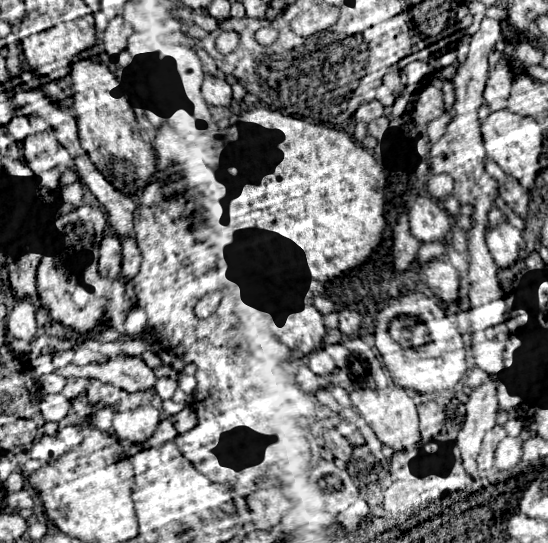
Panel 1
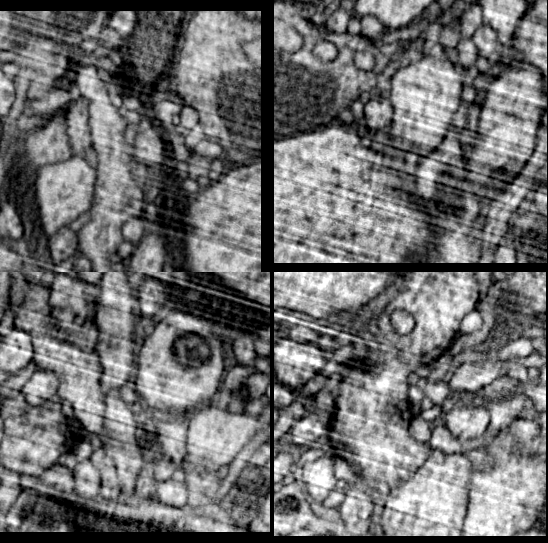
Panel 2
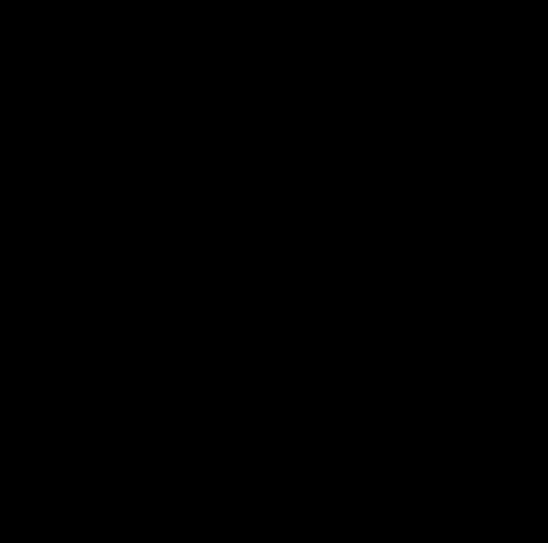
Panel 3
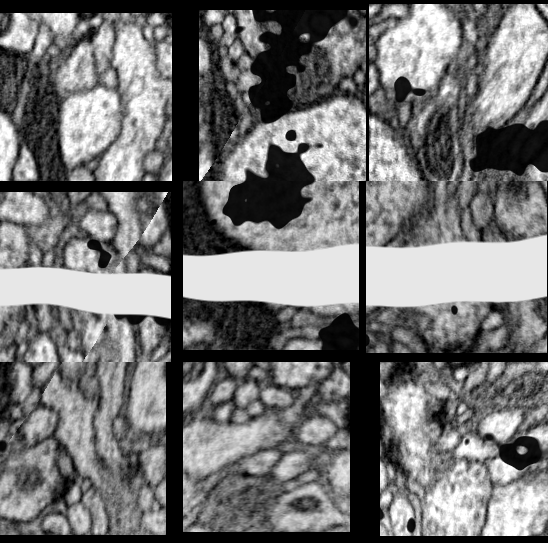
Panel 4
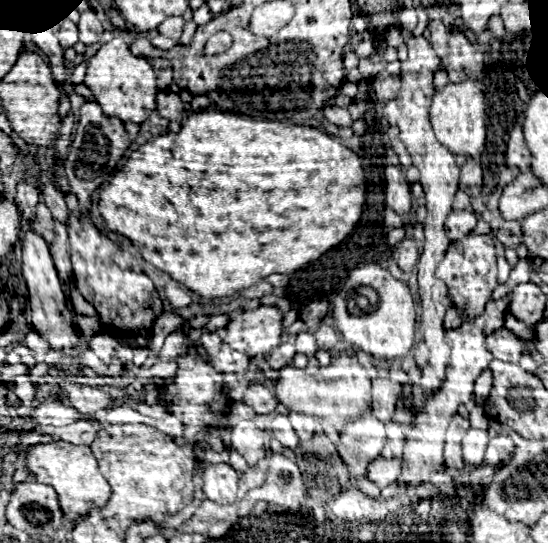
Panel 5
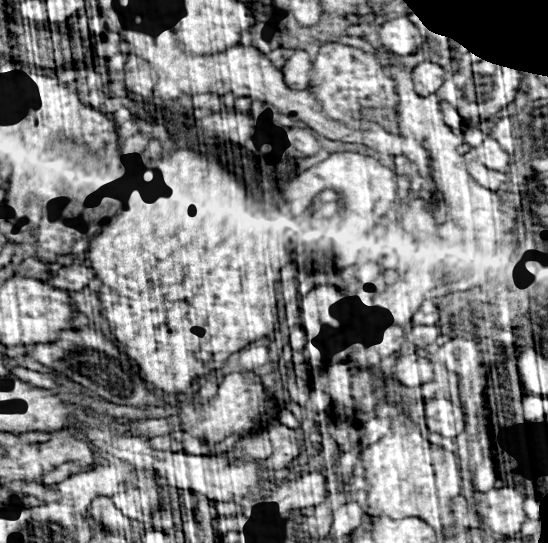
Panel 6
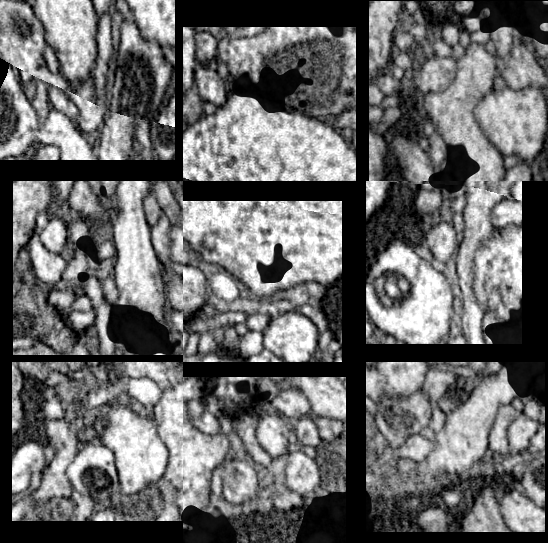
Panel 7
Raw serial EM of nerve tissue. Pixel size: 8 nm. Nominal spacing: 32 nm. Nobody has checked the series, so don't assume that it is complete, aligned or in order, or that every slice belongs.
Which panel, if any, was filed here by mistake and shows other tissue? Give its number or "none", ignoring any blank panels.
none

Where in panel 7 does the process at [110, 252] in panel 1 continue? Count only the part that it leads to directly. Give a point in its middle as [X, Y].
[154, 213]

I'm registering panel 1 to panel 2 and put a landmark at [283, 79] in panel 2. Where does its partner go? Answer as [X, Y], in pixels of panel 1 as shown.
[313, 63]

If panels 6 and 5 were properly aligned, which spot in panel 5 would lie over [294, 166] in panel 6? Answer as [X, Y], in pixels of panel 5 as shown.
[385, 257]

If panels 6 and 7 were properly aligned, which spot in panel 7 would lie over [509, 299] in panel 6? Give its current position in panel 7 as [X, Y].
[388, 476]

